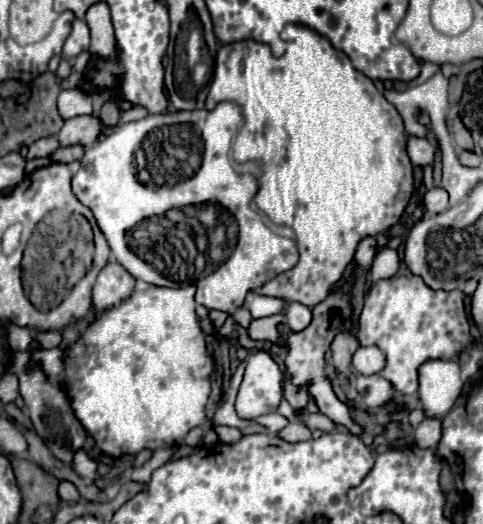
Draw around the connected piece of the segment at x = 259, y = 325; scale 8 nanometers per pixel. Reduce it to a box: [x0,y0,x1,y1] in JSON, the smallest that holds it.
[248,313,283,343]

